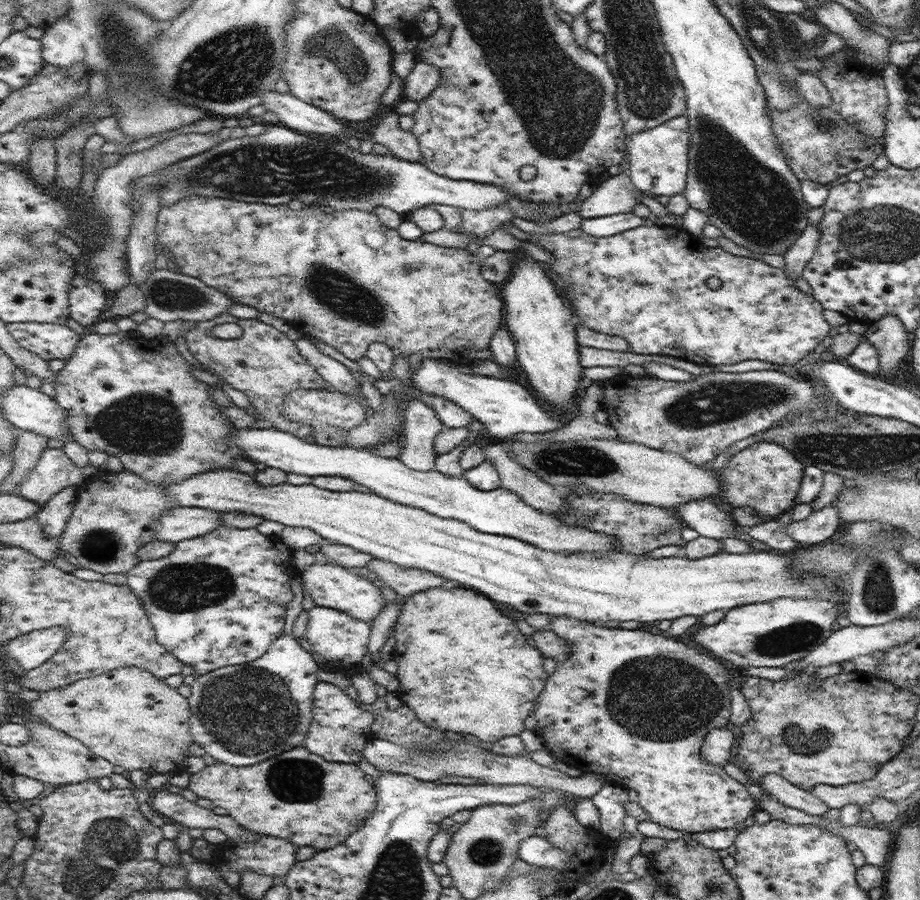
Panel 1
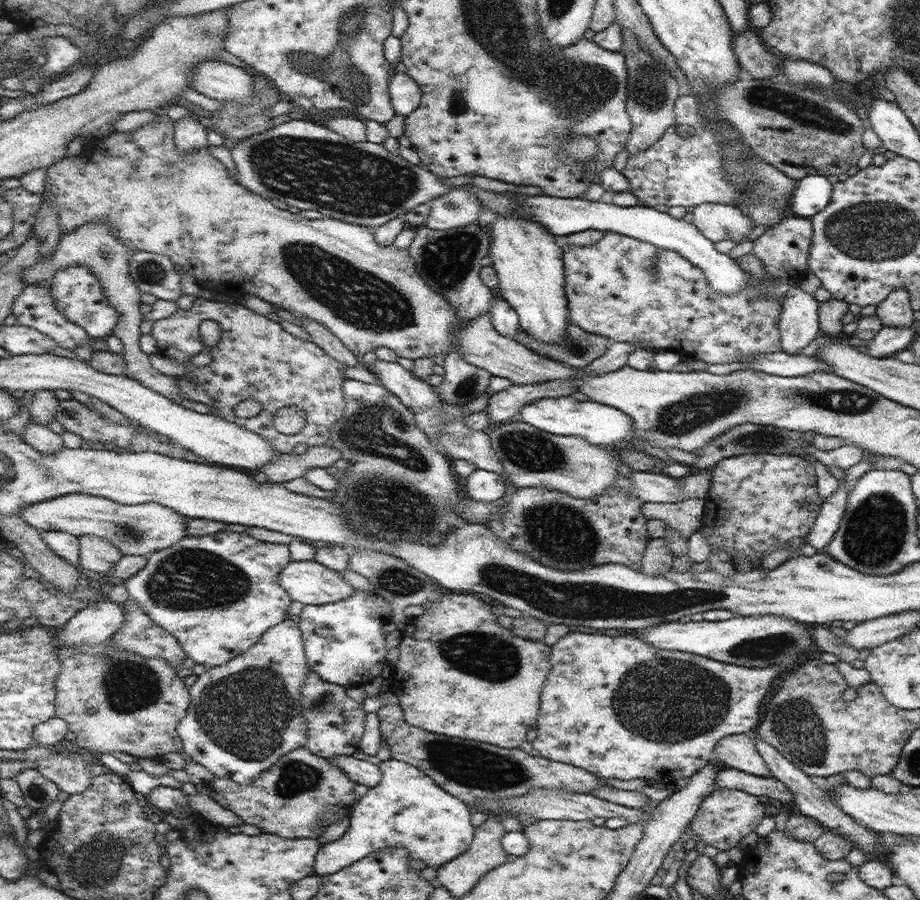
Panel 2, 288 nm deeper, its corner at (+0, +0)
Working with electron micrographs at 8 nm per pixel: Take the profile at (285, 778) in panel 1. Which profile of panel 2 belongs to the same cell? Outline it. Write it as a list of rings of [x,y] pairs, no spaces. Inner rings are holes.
[[[305,746],[281,756],[271,768],[263,770],[249,786],[241,788],[229,778],[207,782],[205,790],[211,800],[231,810],[243,824],[257,826],[263,834],[281,836],[285,840],[319,838],[329,824],[335,824],[351,814],[355,782],[327,758],[315,756]]]

